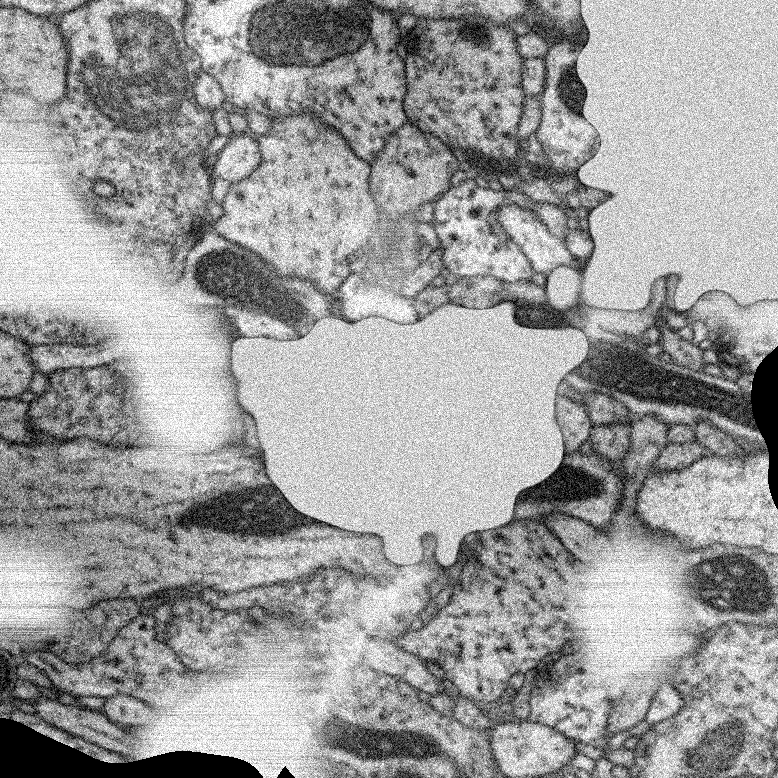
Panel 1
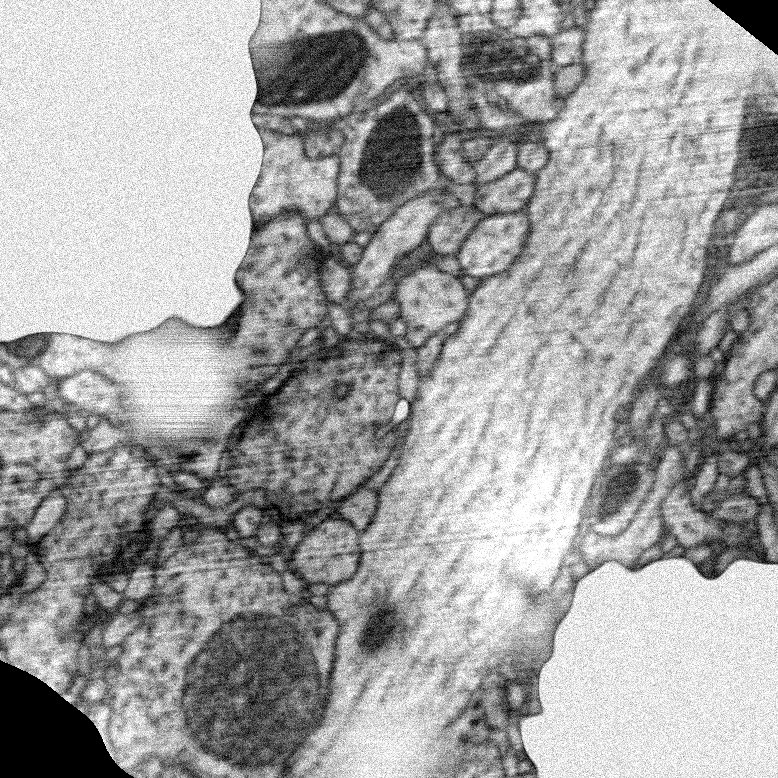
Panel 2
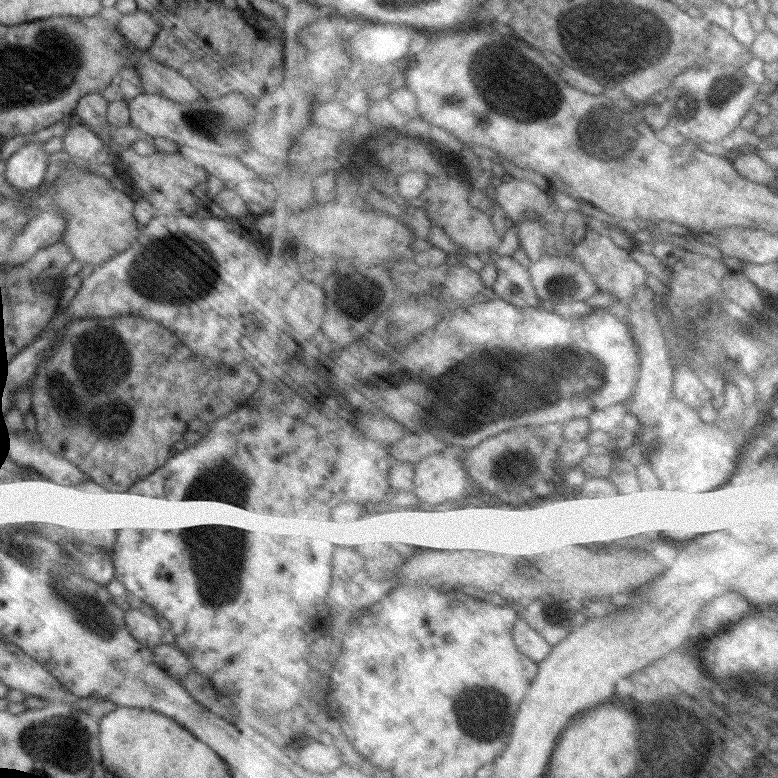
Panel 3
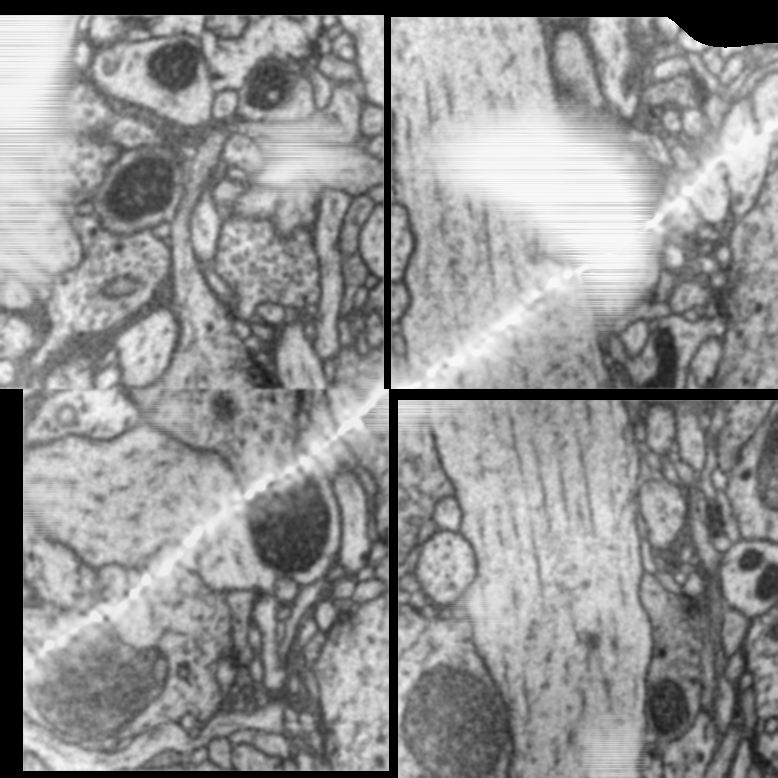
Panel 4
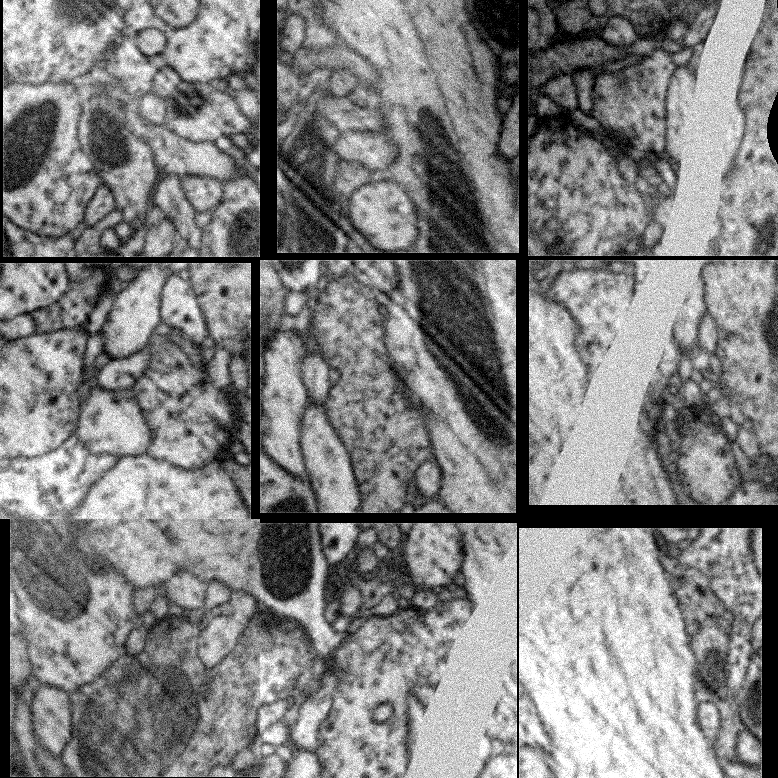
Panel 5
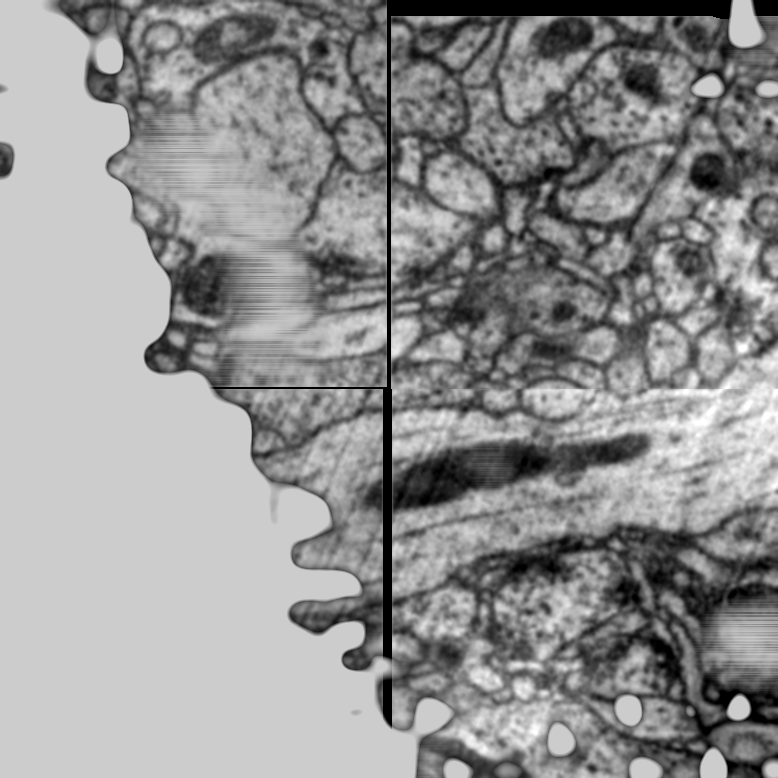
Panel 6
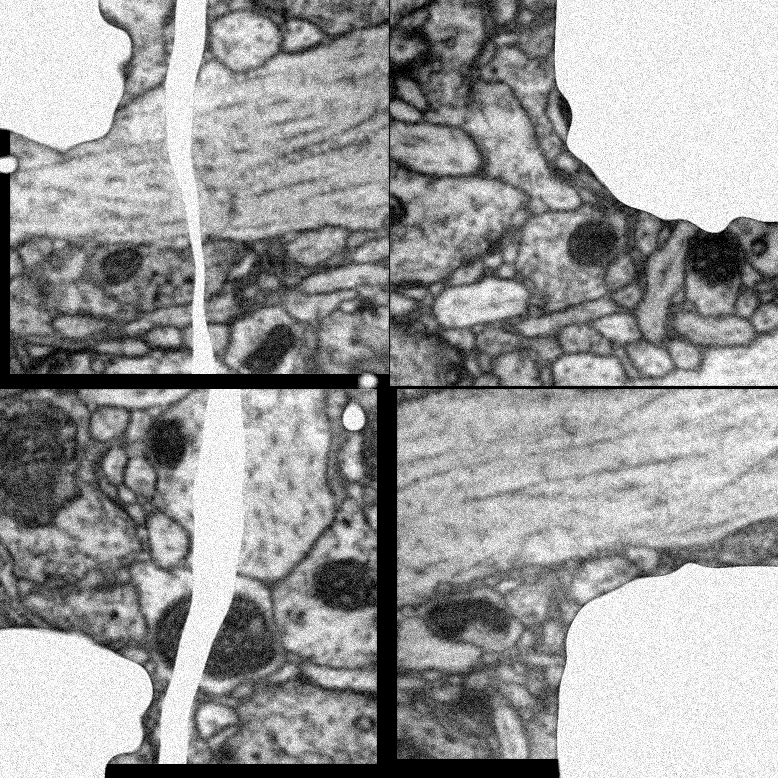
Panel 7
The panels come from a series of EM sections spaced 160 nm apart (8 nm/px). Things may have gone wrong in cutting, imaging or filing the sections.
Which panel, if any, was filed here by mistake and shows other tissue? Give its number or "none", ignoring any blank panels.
3

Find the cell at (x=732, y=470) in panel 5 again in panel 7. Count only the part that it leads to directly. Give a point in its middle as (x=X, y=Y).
(x=313, y=247)

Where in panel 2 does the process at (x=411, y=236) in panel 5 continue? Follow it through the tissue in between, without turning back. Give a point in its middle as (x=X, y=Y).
(x=494, y=243)

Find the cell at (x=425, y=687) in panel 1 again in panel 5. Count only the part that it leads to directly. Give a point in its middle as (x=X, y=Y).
(x=690, y=303)

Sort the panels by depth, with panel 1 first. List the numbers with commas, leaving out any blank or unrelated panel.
1, 5, 6, 4, 7, 2

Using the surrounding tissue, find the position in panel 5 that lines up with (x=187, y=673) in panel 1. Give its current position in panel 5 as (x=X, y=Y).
(x=746, y=487)

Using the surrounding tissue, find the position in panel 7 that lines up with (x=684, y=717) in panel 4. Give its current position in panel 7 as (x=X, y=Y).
(x=92, y=290)

